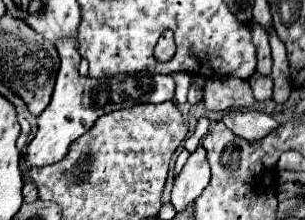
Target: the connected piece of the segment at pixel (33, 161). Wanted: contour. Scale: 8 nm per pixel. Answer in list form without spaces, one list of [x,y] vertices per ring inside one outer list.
[[[59,40],[55,44],[59,58],[61,58],[61,68],[57,74],[53,98],[45,112],[39,116],[39,132],[37,136],[27,144],[27,150],[23,154],[21,170],[23,170],[23,198],[25,202],[35,202],[37,200],[37,186],[29,178],[29,170],[35,166],[49,166],[59,160],[69,152],[69,146],[73,140],[77,140],[81,134],[85,134],[99,116],[109,114],[113,110],[129,108],[135,104],[161,104],[165,100],[173,100],[175,96],[175,82],[173,80],[163,80],[163,74],[137,74],[137,76],[115,76],[115,78],[105,78],[93,82],[91,78],[79,76],[79,65],[81,56],[78,52],[75,40]]]

